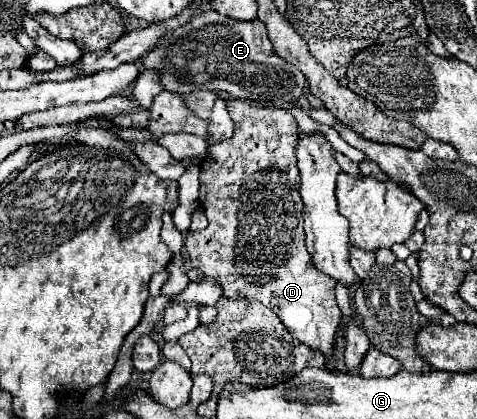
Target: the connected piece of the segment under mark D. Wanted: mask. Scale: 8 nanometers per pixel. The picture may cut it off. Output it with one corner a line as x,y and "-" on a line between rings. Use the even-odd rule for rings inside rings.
228,98
226,100
226,106
228,106
228,112
230,112
230,118
234,122
234,136
226,142
218,142
214,146
208,148
208,154
206,154
206,160
202,162
200,166
200,204
202,204
202,210
208,218
208,226
202,230
202,232
188,232
186,238
184,238
184,244
186,244
186,250
188,250
188,256
190,256
190,262
194,268
198,268
200,272
204,272
204,276
210,276
214,280
218,280
218,284
222,284
224,288
224,296
226,298
248,298
248,300
258,300
262,302
264,306
268,306
270,310
274,310
278,314
278,318
282,320
282,324
288,328
288,332
298,338
302,344
310,346
312,350
318,350
324,354
326,358
326,368
328,370
334,370
336,368
336,354
334,354
334,336
336,336
336,330
342,322
342,312
336,304
336,298
334,298
334,288
336,284
328,278
328,276
322,276
322,272
314,270
314,264
310,264
310,254
306,252
306,244
304,244
304,228
302,228
302,200
300,200
300,174
298,174
298,168
296,168
296,144
298,144
298,122
294,120
294,116
286,110
280,110
280,108
256,108
256,106
250,106
246,100
238,100
238,98

